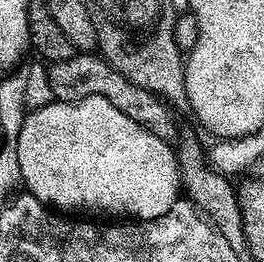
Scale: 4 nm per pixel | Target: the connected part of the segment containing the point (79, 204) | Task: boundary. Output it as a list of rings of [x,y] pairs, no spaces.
[[[89,96],[83,100],[73,102],[51,102],[43,108],[35,108],[27,111],[26,121],[20,130],[18,139],[18,153],[20,154],[20,174],[22,175],[21,183],[25,191],[31,192],[41,204],[45,204],[54,210],[61,210],[66,214],[94,214],[90,212],[99,212],[102,218],[129,218],[131,221],[151,220],[160,218],[172,210],[172,206],[180,198],[180,173],[178,171],[178,156],[176,152],[170,149],[171,145],[160,139],[156,134],[152,134],[144,126],[132,122],[128,114],[116,110],[112,102],[103,96]]]

